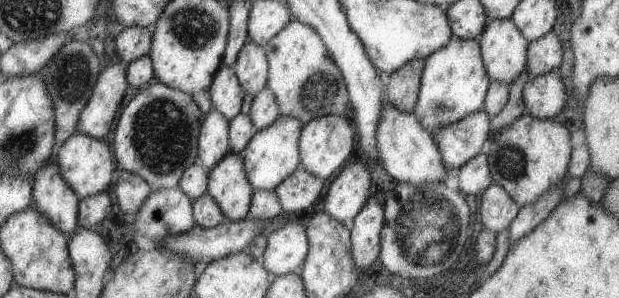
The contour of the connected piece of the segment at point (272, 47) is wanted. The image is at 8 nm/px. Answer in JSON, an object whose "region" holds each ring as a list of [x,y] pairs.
{"region":[[[291,20],[265,45],[268,59],[268,88],[275,94],[280,113],[297,118],[304,126],[313,118],[344,116],[350,97],[343,74],[322,37],[310,25]]]}

